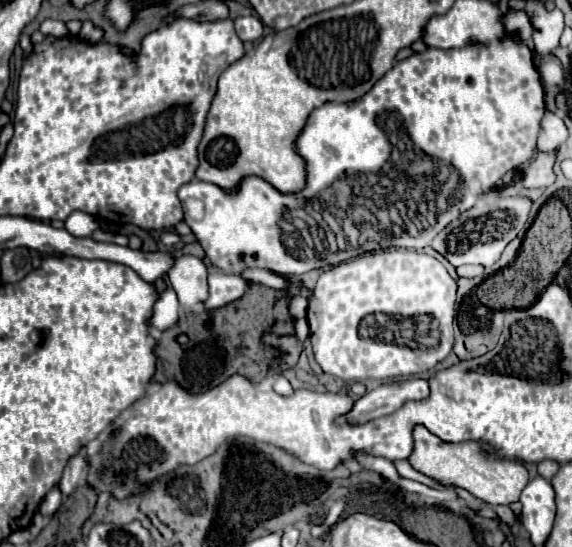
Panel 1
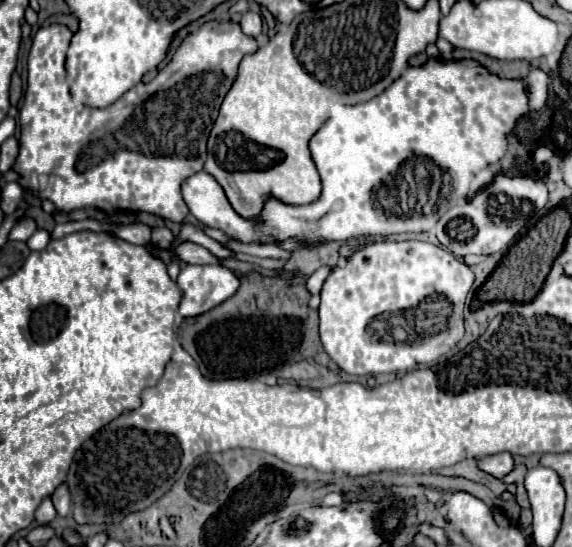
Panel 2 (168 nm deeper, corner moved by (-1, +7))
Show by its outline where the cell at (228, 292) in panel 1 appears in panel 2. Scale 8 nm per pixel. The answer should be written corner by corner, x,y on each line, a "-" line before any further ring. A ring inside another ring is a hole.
185,264
179,272
177,284
183,290
179,314
183,318
191,318
209,312
211,308
231,298
241,282
225,266

